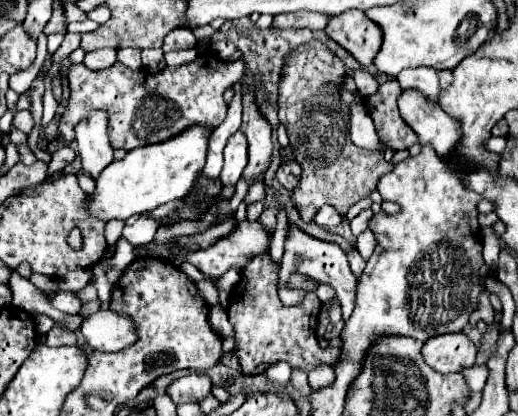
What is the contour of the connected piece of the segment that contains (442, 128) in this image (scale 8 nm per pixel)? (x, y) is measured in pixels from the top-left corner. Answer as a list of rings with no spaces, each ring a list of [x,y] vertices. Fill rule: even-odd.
[[[405,89],[397,103],[401,117],[417,133],[419,143],[431,143],[441,157],[449,157],[461,137],[457,121],[417,89]]]

